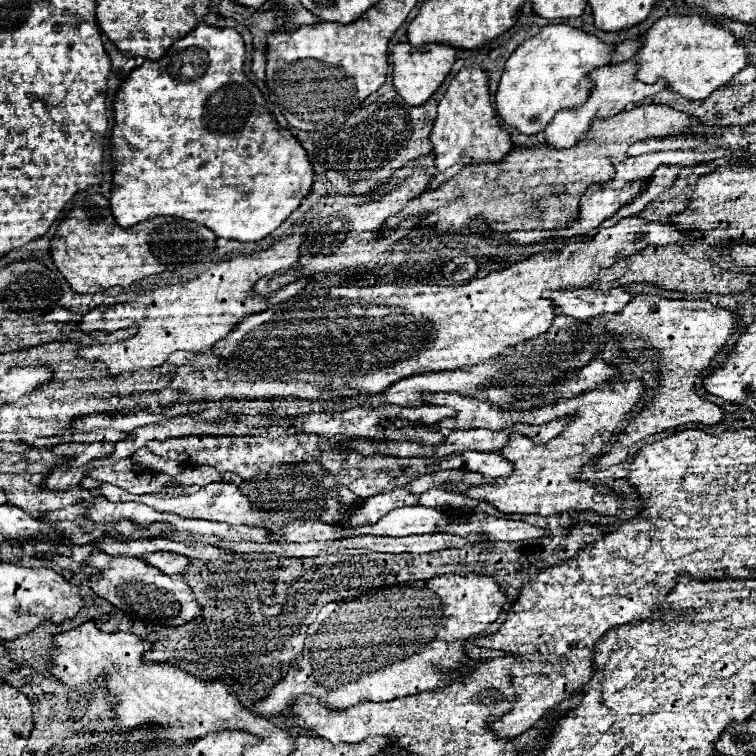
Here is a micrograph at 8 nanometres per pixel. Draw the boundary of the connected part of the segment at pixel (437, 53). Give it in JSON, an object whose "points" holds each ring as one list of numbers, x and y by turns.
{"points":[[398,43,392,49,392,65,394,65,392,77,394,77,394,87,398,95,408,105,422,105,442,85,442,81,450,73,454,59,456,59,456,49,450,45,428,43,424,47,412,47,410,43]]}

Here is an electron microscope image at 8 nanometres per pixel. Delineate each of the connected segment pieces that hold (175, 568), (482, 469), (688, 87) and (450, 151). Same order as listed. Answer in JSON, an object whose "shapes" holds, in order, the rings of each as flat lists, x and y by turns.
{"shapes":[[[146,553,142,555,142,559,148,565,158,567,166,575,180,575,182,569,188,567,188,557,176,555,176,553]],[[466,451,462,453,464,469,472,473,480,473,484,477,502,477,512,473,512,463,502,461,498,453,480,453,480,451]],[[674,15,658,19,642,37,644,45,636,53,638,79,654,83,658,77,668,81,670,89,688,97,704,99,712,91,730,83,730,79,748,65,748,49,740,39,716,21,706,21,700,15]],[[480,65,462,67,450,81,444,97,438,103,438,117,432,129,432,145,438,171,478,163,498,163,506,153,510,153,510,133,504,129,492,109,488,75]]]}

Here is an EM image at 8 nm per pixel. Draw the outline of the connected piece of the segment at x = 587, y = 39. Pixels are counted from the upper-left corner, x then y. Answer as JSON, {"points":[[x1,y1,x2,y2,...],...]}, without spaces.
{"points":[[550,23,542,27,538,35,526,39,506,61,496,93,496,109,500,117,506,125,514,125,524,135,544,131,556,111,582,105,588,99,594,85,588,75,594,69,608,65,612,53,614,45,602,43,594,35,566,23]]}

